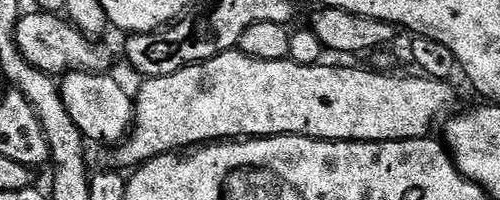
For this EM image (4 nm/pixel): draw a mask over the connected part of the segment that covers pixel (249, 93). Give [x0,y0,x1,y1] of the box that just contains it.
[110,48,457,168]

